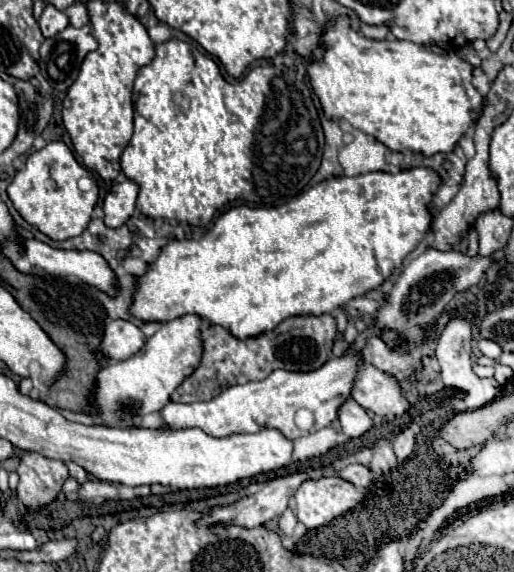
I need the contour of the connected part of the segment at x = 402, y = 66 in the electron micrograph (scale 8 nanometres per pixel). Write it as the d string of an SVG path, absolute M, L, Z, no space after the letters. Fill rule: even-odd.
M336 18L328 22L328 30L322 36L322 42L328 46L324 60L312 62L308 66L308 76L312 78L312 88L318 94L326 116L332 120L348 120L354 128L374 136L390 150L414 150L422 156L454 152L470 124L480 118L484 96L472 86L474 68L456 52L440 50L438 46L420 46L404 40L388 42L360 38L354 30L350 30L348 18Z

